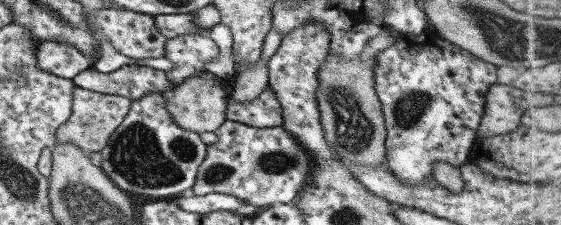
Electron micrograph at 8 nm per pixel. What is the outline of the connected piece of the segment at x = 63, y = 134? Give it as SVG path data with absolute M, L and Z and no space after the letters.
M74 86L71 116L56 128L57 143L72 142L87 154L92 154L106 145L110 134L124 121L131 106L131 100L116 94L98 93Z

